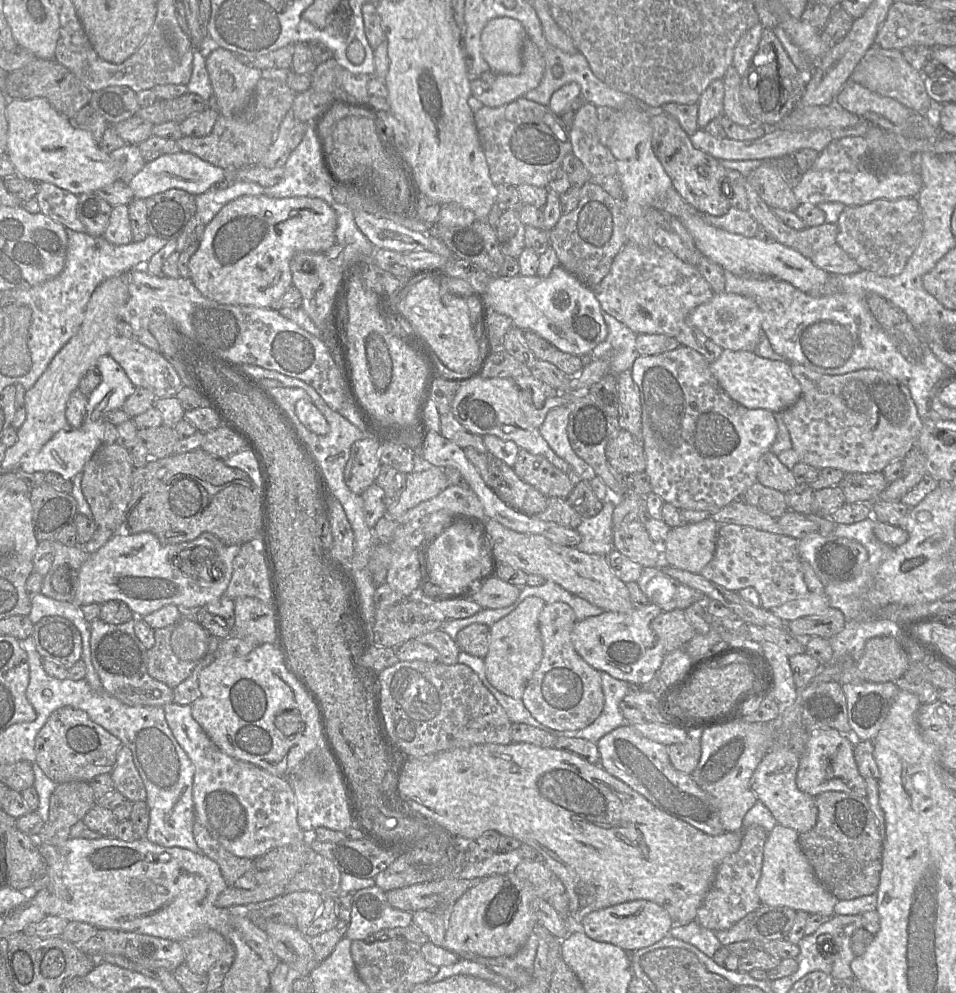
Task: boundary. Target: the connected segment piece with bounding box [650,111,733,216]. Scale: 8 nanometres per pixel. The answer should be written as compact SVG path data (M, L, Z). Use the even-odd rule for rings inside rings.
M658 111L652 114L650 123L653 151L671 178L673 188L700 213L724 215L731 207L733 189L721 161L695 148L675 117Z

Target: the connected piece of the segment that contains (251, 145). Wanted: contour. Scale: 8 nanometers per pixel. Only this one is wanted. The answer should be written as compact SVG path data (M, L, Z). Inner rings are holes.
M261 78L257 82L250 104L241 114L234 117L219 114L208 136L183 136L176 142L181 151L194 154L225 170L239 170L258 165L272 145L296 95L293 90L279 81Z

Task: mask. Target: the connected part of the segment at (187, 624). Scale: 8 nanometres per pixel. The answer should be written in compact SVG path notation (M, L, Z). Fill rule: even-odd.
M196 613L181 614L171 625L154 629L154 640L154 645L147 650L148 674L171 689L188 678L205 656L217 650L221 641L202 625Z

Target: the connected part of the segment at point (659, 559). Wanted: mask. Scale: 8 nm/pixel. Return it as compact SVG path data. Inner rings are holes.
M638 519L615 529L613 537L614 548L643 568L670 566L663 559L661 547L651 539Z

